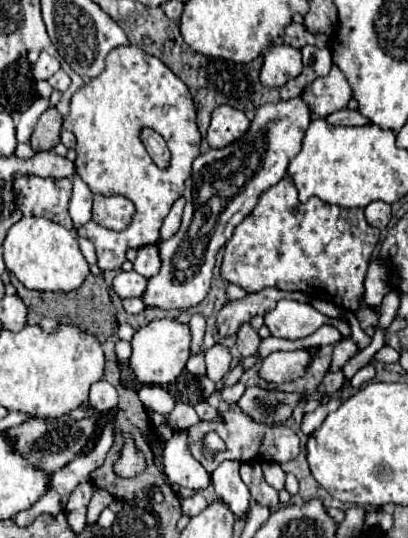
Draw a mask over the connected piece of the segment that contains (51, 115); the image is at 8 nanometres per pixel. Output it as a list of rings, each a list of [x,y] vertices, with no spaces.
[[[51,105],[41,117],[39,123],[31,135],[31,147],[35,151],[51,151],[57,143],[59,143],[59,135],[61,135],[61,127],[63,127],[63,115]]]

